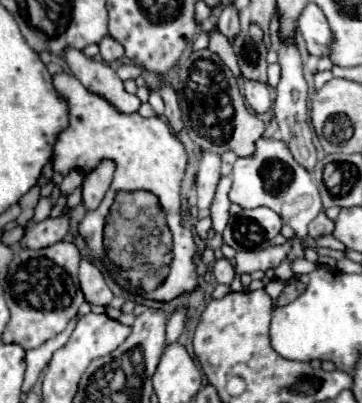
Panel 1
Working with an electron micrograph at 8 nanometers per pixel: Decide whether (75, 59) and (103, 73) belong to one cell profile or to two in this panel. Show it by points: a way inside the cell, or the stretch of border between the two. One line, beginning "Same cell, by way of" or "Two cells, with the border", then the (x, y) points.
Same cell, by way of (89, 67)

